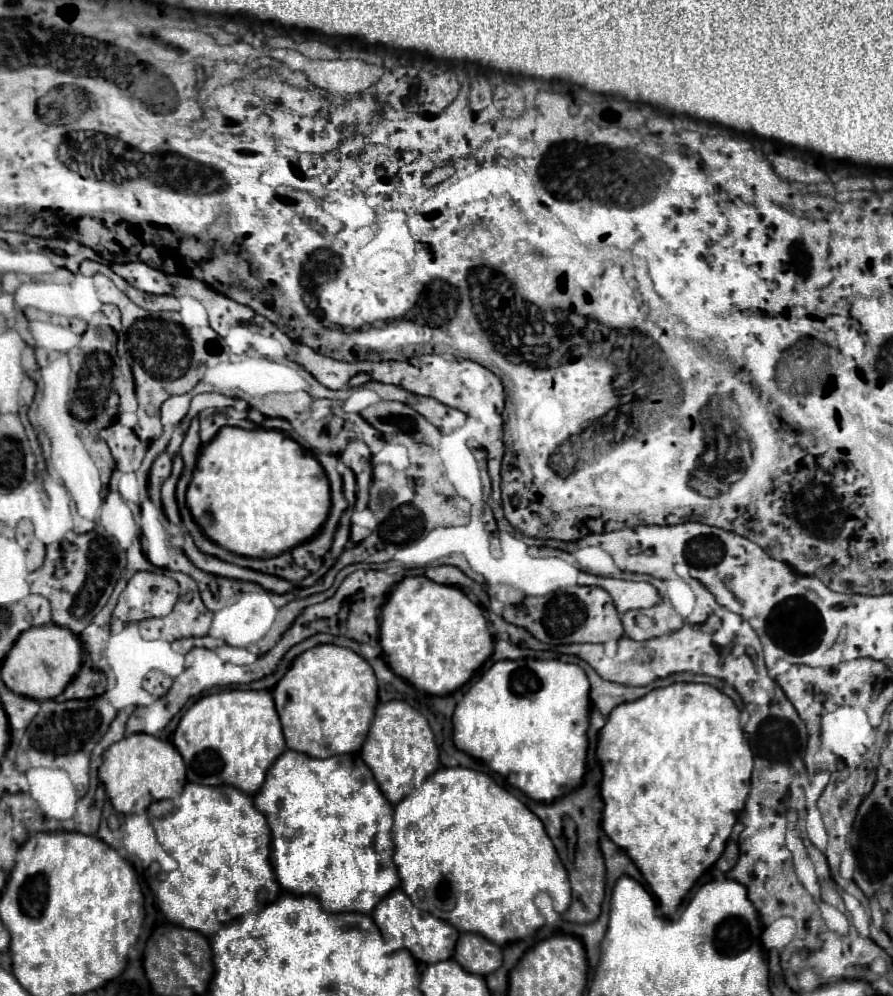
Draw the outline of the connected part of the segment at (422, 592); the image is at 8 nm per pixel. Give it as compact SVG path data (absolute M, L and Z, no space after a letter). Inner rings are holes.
M424 576L405 577L400 584L394 586L388 602L382 608L382 624L380 624L380 646L384 658L394 674L408 680L416 690L448 696L464 686L494 650L494 640L489 632L484 612L478 604L474 604L460 588L436 584ZM456 642L464 642L466 646L456 646Z

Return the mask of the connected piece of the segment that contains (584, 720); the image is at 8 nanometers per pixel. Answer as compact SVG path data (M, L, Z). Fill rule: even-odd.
M532 658L500 660L464 694L464 698L458 702L458 706L454 710L452 722L454 722L454 744L458 750L462 750L478 760L484 760L492 772L502 774L509 785L516 786L518 790L528 794L532 800L554 802L556 798L562 798L562 794L570 794L570 790L578 790L578 786L582 786L582 782L584 782L584 776L588 770L586 758L588 758L588 746L590 746L588 736L586 736L586 730L590 726L590 682L578 664L568 664L568 662L560 662L560 660L532 660ZM514 774L520 776L522 782L514 782Z

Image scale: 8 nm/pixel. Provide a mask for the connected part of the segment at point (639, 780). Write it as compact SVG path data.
M670 684L666 688L656 688L650 694L646 694L644 698L638 698L634 702L626 702L620 704L612 710L612 714L608 716L606 726L600 730L600 740L598 740L598 748L596 748L596 756L602 764L602 798L604 798L604 812L602 812L602 828L608 834L608 838L618 844L620 848L624 848L628 852L628 856L634 860L634 864L640 868L640 872L644 874L648 886L652 888L654 896L660 900L662 912L664 914L674 914L676 908L680 906L682 898L686 896L686 892L694 886L694 882L720 858L720 854L724 852L726 840L732 834L732 828L738 820L738 814L742 812L742 806L746 802L748 790L750 790L750 774L752 774L752 750L744 738L744 732L740 728L738 722L738 708L736 704L722 694L720 690L716 690L714 686L708 684Z

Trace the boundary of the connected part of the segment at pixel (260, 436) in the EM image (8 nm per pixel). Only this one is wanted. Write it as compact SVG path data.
M224 426L220 428L220 432L216 434L216 438L212 442L208 442L198 458L198 466L194 470L194 478L188 486L188 492L186 492L186 502L188 502L188 508L196 520L196 524L204 530L204 534L216 542L218 546L238 554L238 556L250 556L250 558L274 558L282 552L288 552L290 548L306 542L310 536L314 536L322 524L326 522L328 518L328 512L330 512L330 482L326 478L326 472L324 468L320 466L320 462L310 454L310 450L302 448L298 442L294 442L292 438L284 436L282 432L278 430L264 430L264 428L254 428L254 430L244 430L244 428L232 428L232 426Z

